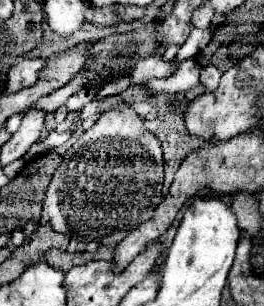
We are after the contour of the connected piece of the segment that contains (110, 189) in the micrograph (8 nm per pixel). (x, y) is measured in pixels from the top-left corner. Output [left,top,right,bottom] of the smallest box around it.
[43,104,163,234]

